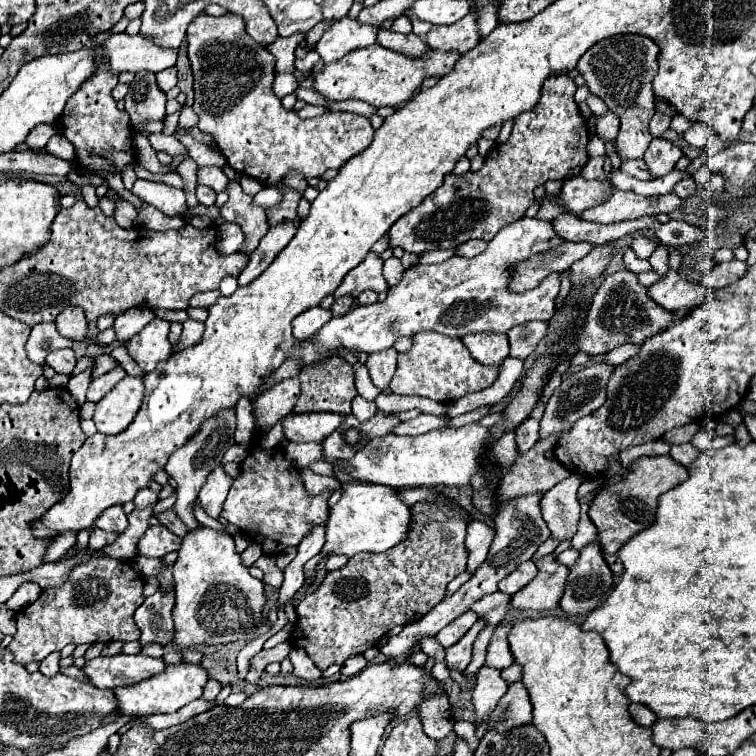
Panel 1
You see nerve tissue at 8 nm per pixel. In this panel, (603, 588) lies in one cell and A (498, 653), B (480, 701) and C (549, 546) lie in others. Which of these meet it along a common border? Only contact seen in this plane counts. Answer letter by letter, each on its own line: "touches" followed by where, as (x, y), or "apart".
A: apart
B: apart
C: apart

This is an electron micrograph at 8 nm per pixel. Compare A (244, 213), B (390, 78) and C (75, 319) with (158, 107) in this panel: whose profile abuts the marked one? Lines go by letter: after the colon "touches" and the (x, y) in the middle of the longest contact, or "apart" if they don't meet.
A: apart
B: apart
C: apart

